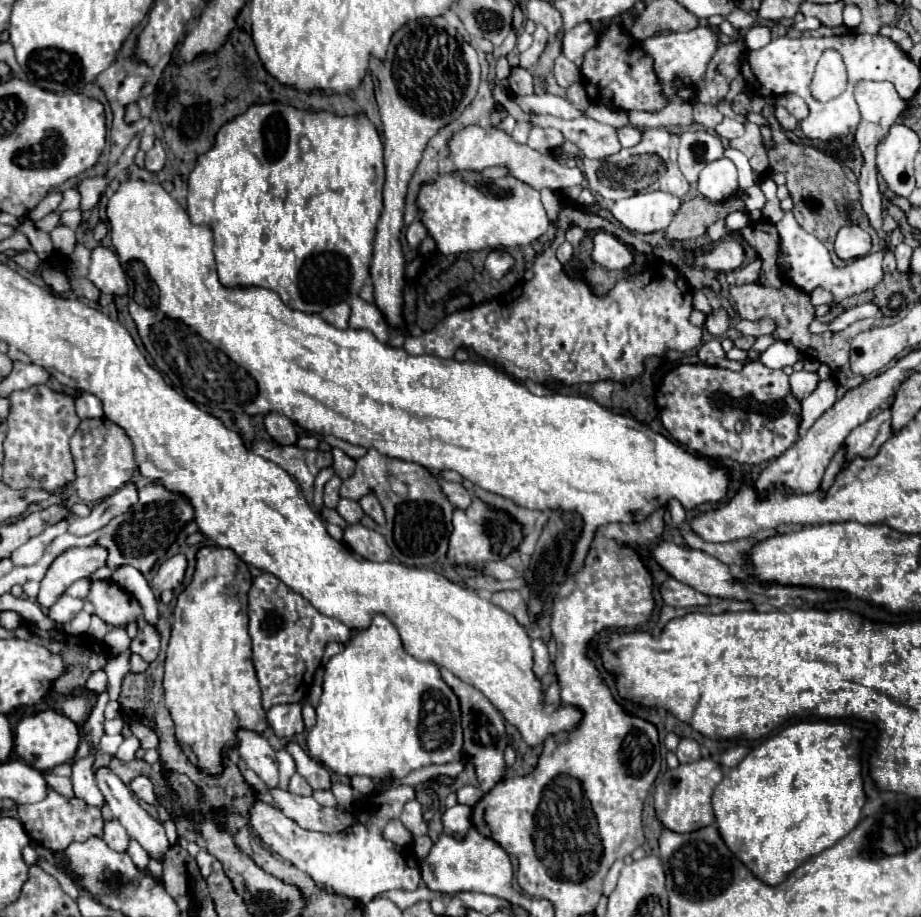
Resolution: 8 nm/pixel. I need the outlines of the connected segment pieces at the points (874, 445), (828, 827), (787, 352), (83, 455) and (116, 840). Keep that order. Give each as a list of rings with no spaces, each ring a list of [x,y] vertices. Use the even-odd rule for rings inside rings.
[[[882,410],[880,414],[872,416],[870,420],[854,428],[854,432],[850,432],[850,436],[844,442],[848,448],[846,460],[852,460],[854,456],[866,456],[866,458],[876,456],[878,448],[894,434],[890,422],[892,422],[890,410]]]
[[[818,720],[818,722],[798,722],[794,726],[788,726],[784,730],[780,730],[778,734],[770,736],[768,740],[764,740],[760,746],[756,746],[754,750],[748,752],[748,756],[734,768],[730,768],[722,782],[716,786],[714,794],[712,794],[712,808],[714,808],[714,816],[716,816],[716,826],[718,832],[724,840],[724,844],[730,848],[730,852],[764,884],[768,886],[776,886],[780,884],[794,868],[798,868],[804,860],[808,860],[810,856],[820,854],[822,850],[834,846],[840,838],[844,838],[850,830],[854,830],[854,826],[860,822],[862,818],[862,808],[866,804],[866,796],[864,796],[864,788],[862,788],[862,776],[860,776],[860,740],[862,740],[862,732],[856,728],[850,728],[845,722],[830,722],[827,720]]]
[[[774,342],[762,356],[760,362],[768,368],[784,368],[784,366],[794,366],[798,360],[802,360],[802,354],[790,344],[790,342]]]
[[[108,418],[82,420],[76,434],[70,440],[70,450],[74,456],[74,464],[76,464],[74,488],[78,496],[86,502],[98,502],[114,494],[126,482],[130,482],[136,470],[132,440],[126,436],[126,432],[118,424],[110,422]]]
[[[112,820],[112,822],[104,824],[104,842],[116,852],[126,852],[128,844],[130,844],[130,836],[118,824],[118,820]]]

